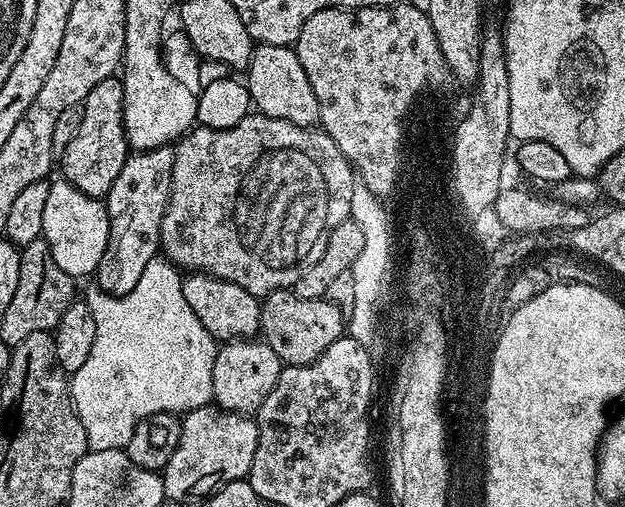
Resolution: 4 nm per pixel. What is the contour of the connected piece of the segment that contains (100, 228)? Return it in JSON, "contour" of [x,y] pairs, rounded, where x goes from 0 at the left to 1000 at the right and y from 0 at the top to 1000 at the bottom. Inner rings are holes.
{"contour":[[[104,353],[82,357],[78,387],[72,398],[69,464],[85,495],[85,511],[98,535],[112,546],[131,550],[157,533],[162,503],[174,479],[174,424],[170,402],[157,389],[136,385]]]}

